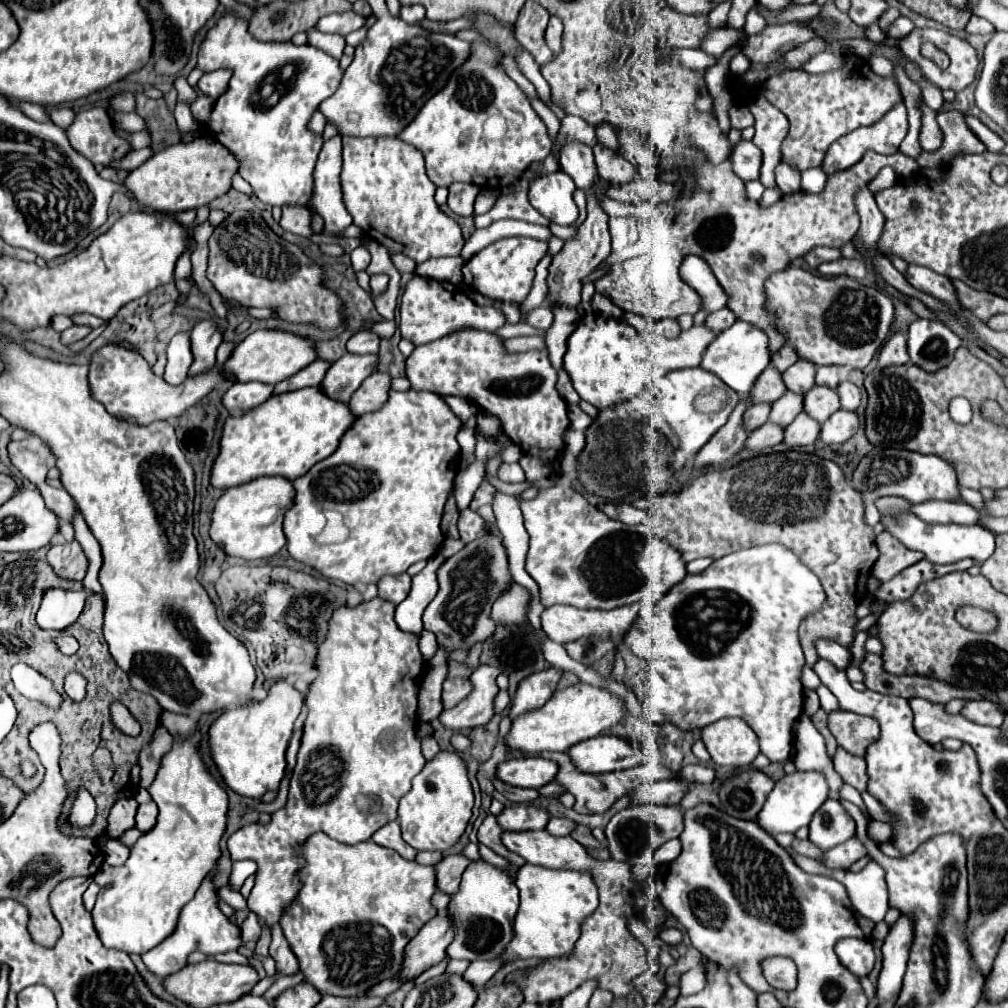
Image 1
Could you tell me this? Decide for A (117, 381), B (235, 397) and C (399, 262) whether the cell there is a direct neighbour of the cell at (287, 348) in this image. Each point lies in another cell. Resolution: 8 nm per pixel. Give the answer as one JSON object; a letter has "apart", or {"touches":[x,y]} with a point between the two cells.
{"A":{"touches":[222,374]},"B":{"touches":[251,381]},"C":"apart"}

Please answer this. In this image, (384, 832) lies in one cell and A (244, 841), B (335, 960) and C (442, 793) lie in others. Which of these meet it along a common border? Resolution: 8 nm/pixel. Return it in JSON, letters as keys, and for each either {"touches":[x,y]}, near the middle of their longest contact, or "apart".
{"A":{"touches":[382,826]},"B":{"touches":[392,848]},"C":{"touches":[405,840]}}

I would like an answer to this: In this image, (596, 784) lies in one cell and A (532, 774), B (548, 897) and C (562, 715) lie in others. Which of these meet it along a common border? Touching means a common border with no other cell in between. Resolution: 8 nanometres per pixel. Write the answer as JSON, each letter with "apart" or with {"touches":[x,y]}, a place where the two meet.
{"A":{"touches":[549,760]},"B":"apart","C":{"touches":[550,751]}}

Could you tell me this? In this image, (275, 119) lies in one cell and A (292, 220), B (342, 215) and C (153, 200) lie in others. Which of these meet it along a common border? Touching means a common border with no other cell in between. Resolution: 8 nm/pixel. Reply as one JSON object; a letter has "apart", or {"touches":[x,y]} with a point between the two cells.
{"A":{"touches":[295,204]},"B":{"touches":[312,174]},"C":{"touches":[222,144]}}

